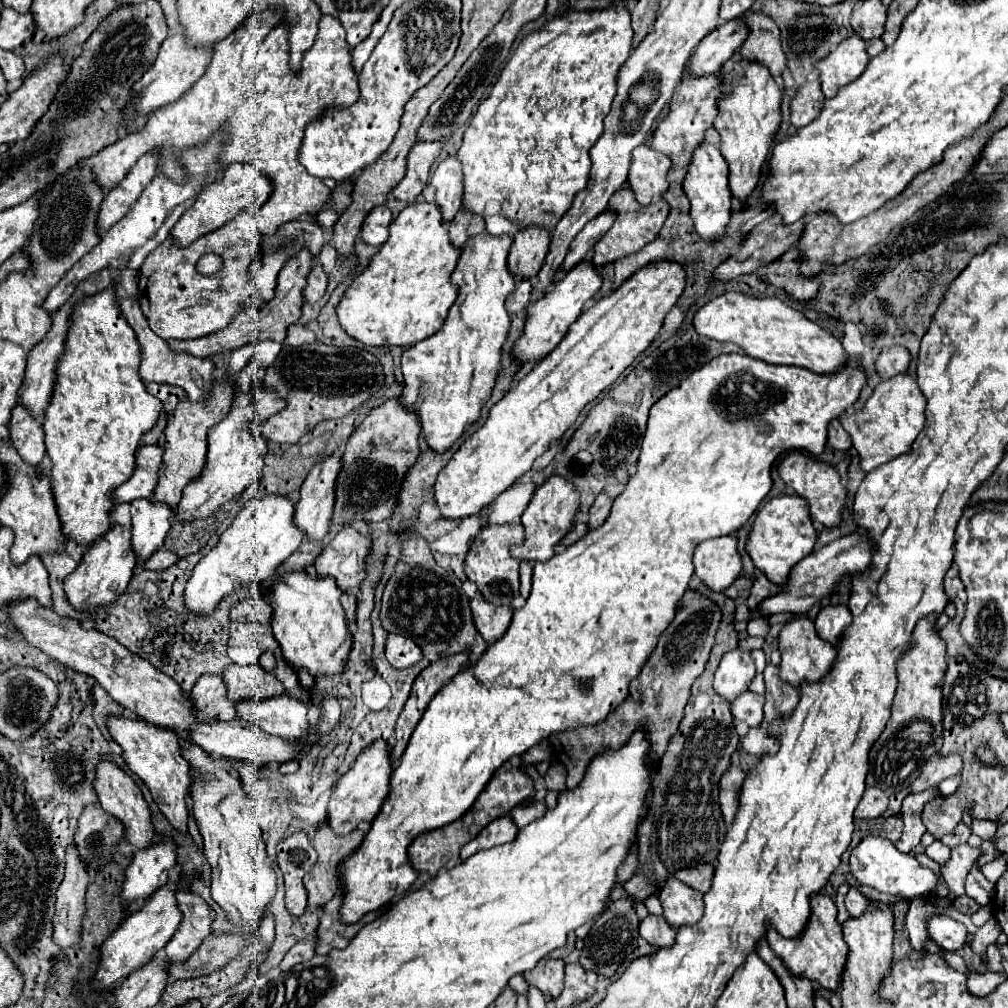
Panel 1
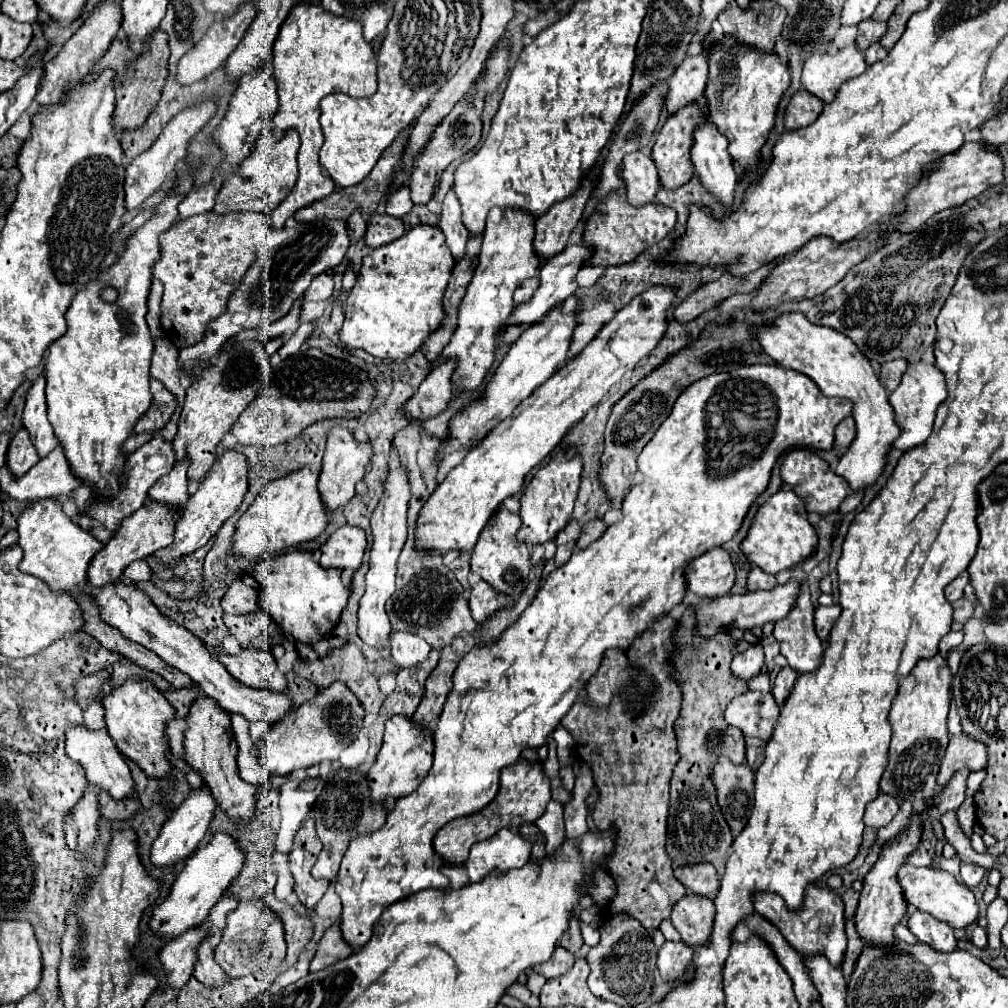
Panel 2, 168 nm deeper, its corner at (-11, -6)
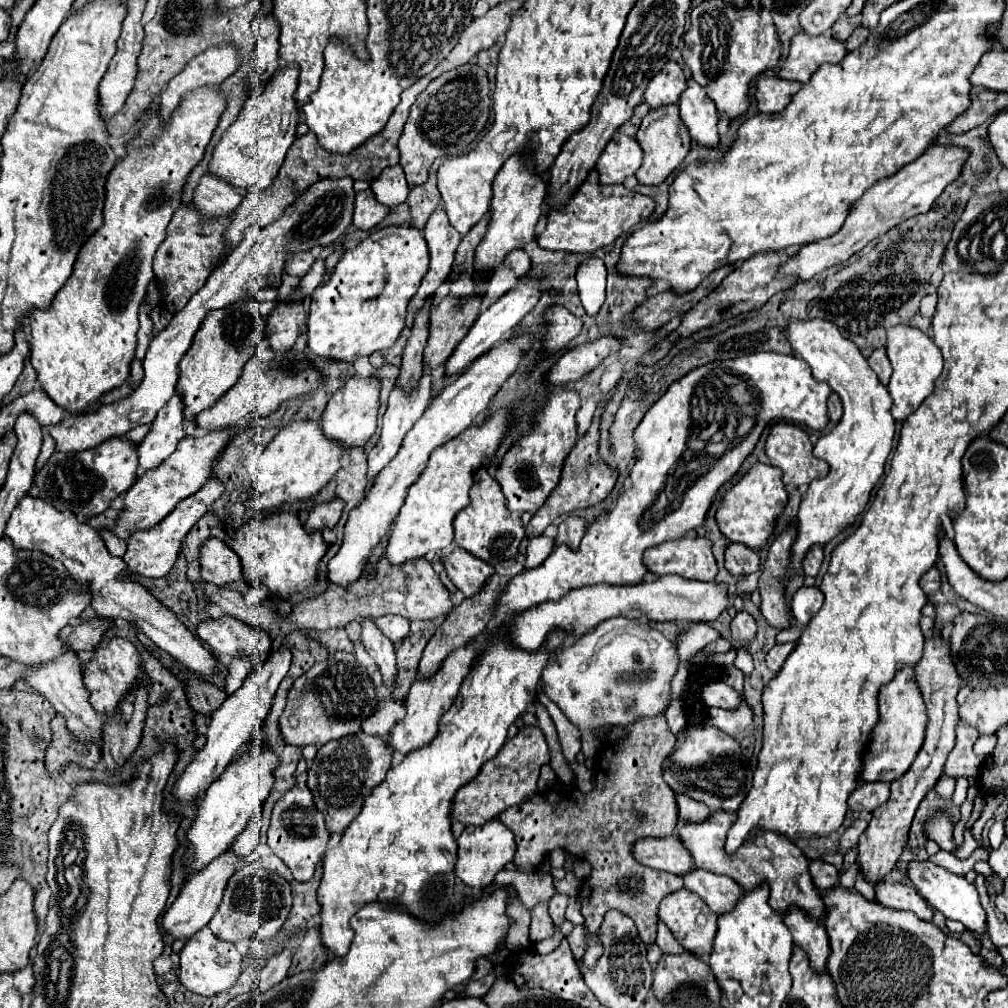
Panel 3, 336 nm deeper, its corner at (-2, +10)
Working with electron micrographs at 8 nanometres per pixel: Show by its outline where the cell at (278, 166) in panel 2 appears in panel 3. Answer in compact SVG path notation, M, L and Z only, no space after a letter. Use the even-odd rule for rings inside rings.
M289 64L283 70L275 72L265 90L255 92L245 100L239 118L225 130L221 142L213 150L213 158L209 162L211 176L227 180L229 184L245 190L251 186L257 190L269 188L285 160L289 144L295 140L299 112L295 108L293 94L297 88L297 76L297 66Z

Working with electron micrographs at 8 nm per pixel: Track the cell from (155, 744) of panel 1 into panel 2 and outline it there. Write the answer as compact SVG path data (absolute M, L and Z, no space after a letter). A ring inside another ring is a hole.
M134 676L134 678L128 678L124 684L120 684L118 688L114 688L102 700L106 710L104 720L118 750L130 760L134 760L148 776L160 778L170 772L170 764L166 760L168 746L164 744L164 730L166 730L166 724L174 718L174 708L156 690L152 682L148 682L148 686L144 686L144 682L146 682L144 678Z

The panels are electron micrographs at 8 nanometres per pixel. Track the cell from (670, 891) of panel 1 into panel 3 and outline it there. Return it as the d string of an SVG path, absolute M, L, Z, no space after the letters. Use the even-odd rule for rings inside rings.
M681 888L665 896L659 904L659 920L663 920L669 926L669 930L685 950L697 956L711 954L713 938L717 930L717 916L695 892ZM699 912L707 916L705 926L695 924Z

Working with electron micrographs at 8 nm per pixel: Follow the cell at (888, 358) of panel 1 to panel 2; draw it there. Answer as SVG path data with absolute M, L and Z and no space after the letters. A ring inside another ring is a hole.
M892 360L892 362L886 362L884 366L882 366L882 370L880 370L880 380L882 380L882 384L886 386L886 390L888 392L894 392L896 388L898 388L898 384L900 384L900 378L902 378L902 374L904 374L904 370L906 370L906 360Z

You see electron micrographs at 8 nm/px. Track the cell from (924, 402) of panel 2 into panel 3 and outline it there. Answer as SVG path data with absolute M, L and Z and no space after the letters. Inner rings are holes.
M907 324L889 328L887 356L893 366L893 374L887 384L887 390L893 398L891 414L897 422L903 422L909 414L913 414L923 404L923 400L927 396L931 396L935 392L935 382L943 374L943 358L941 358L939 348L935 346L935 342L929 336L925 336L921 330L907 326Z

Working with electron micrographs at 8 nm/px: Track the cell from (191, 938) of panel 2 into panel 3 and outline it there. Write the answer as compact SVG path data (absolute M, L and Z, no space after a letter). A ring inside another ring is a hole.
M227 850L223 856L215 858L207 868L203 868L201 872L197 872L195 876L191 876L187 880L187 884L181 888L177 900L171 904L171 908L163 916L163 928L173 940L189 940L195 932L199 932L201 928L205 928L209 924L209 920L215 916L215 912L221 904L221 896L223 896L227 880L235 872L233 870L235 862L237 862L235 854L231 850Z

